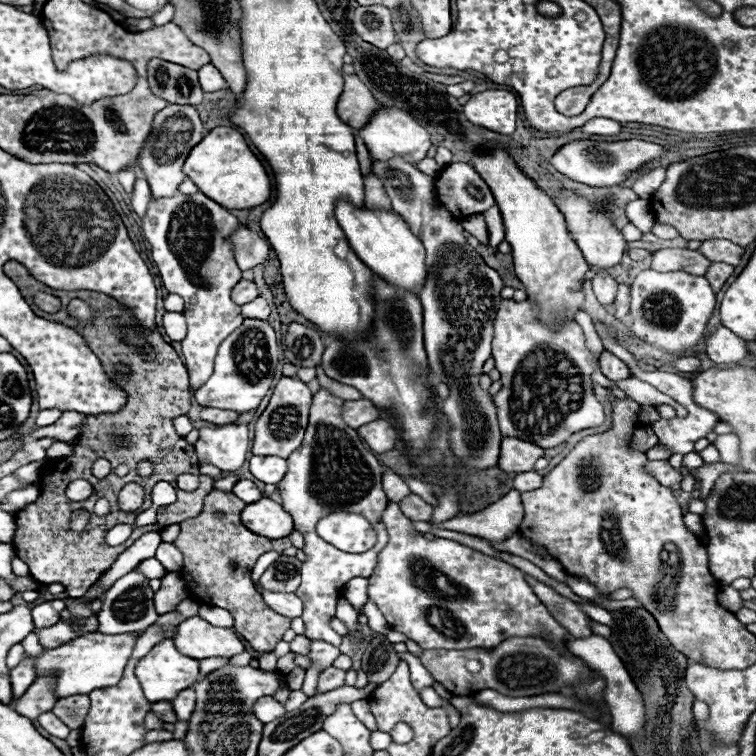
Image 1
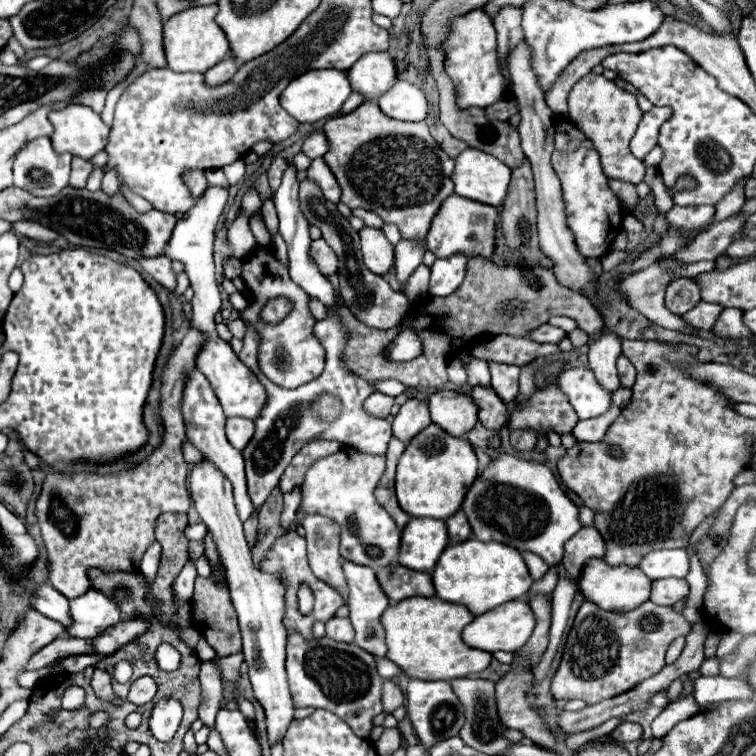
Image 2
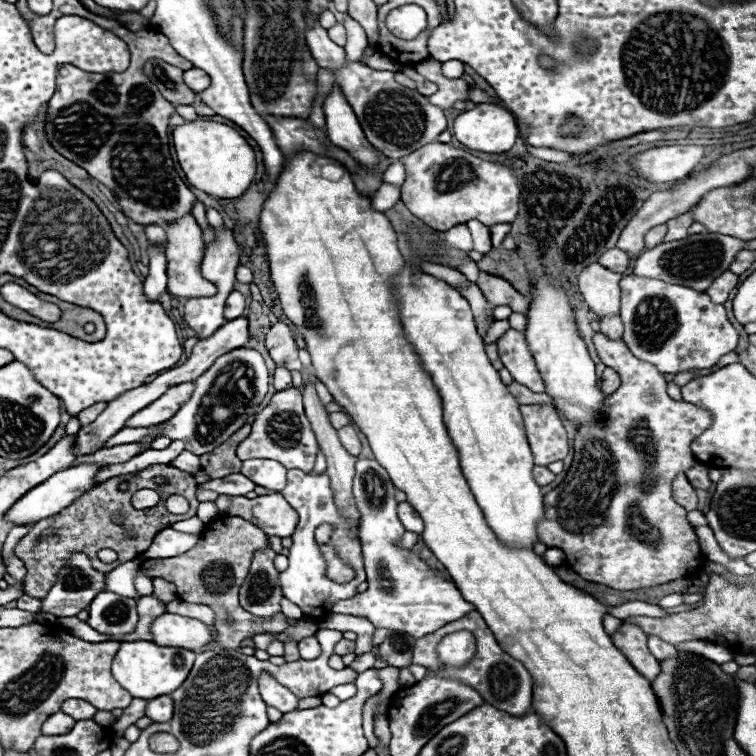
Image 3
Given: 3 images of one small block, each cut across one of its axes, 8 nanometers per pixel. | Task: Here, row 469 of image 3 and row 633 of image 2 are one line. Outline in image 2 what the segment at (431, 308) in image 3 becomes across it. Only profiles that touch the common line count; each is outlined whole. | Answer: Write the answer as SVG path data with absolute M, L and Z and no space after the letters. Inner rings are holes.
M510 600L508 604L502 604L500 608L494 608L492 612L486 612L484 616L474 618L462 632L462 640L478 650L484 652L496 652L496 650L504 650L504 652L516 652L520 650L528 638L532 636L536 626L536 616L532 616L532 608L526 600Z

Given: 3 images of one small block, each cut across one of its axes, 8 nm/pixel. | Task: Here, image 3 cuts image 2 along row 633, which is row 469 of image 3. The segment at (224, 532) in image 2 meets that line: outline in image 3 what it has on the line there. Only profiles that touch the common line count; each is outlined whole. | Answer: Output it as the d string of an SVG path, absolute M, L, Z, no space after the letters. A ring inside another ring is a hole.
M254 458L242 464L242 474L248 476L254 484L264 486L272 492L280 492L286 486L286 468L280 466L276 460Z

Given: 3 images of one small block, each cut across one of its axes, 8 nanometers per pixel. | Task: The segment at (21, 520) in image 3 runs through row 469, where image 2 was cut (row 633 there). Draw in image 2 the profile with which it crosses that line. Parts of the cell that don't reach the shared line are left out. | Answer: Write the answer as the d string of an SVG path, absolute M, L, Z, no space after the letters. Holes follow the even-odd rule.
M94 590L76 600L70 600L70 614L74 624L66 628L66 632L78 638L94 638L124 618L114 598Z

